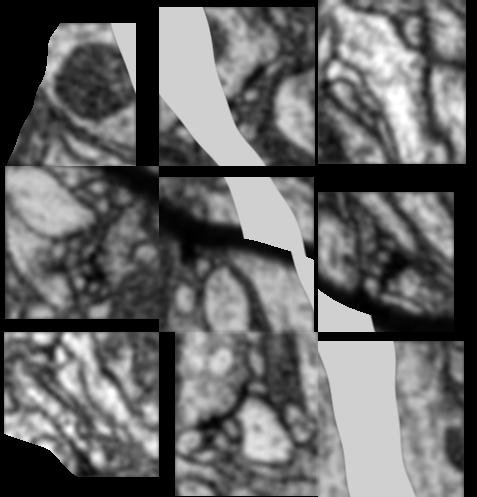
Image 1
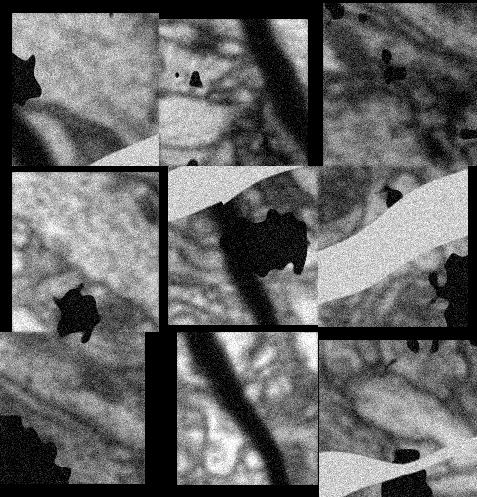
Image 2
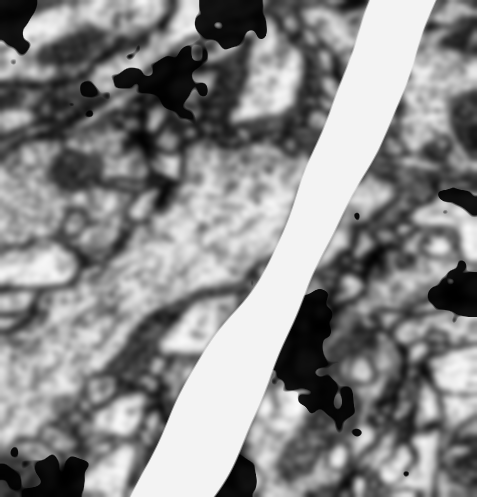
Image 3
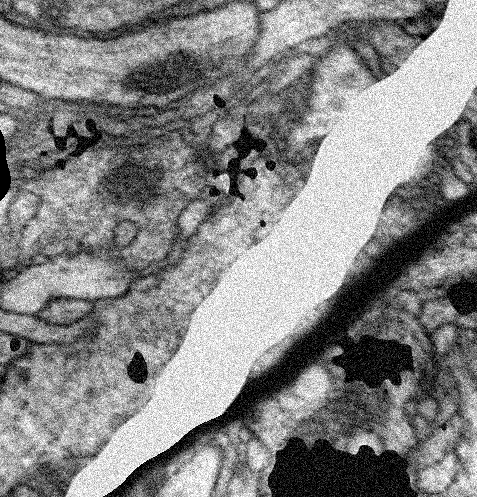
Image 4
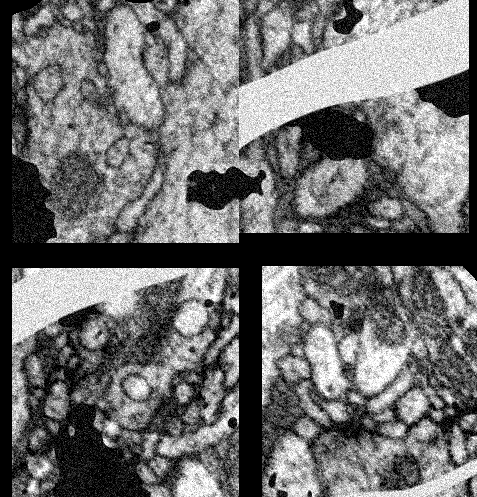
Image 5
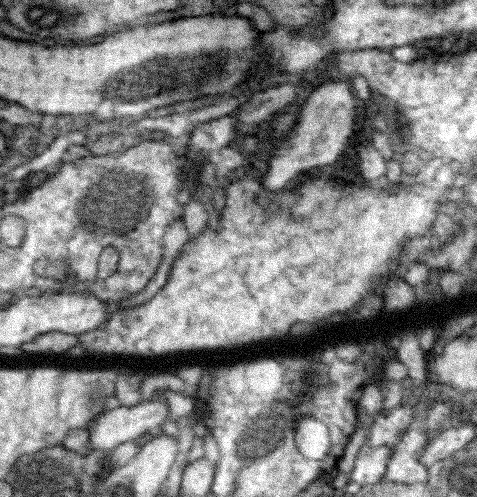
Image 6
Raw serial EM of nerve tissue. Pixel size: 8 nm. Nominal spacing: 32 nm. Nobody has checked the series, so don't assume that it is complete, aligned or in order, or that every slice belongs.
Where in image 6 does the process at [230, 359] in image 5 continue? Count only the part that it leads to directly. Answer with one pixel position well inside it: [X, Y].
[372, 463]

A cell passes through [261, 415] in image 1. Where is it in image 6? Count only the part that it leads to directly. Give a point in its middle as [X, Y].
[118, 427]

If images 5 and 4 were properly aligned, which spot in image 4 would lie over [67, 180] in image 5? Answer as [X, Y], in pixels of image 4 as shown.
[119, 180]

